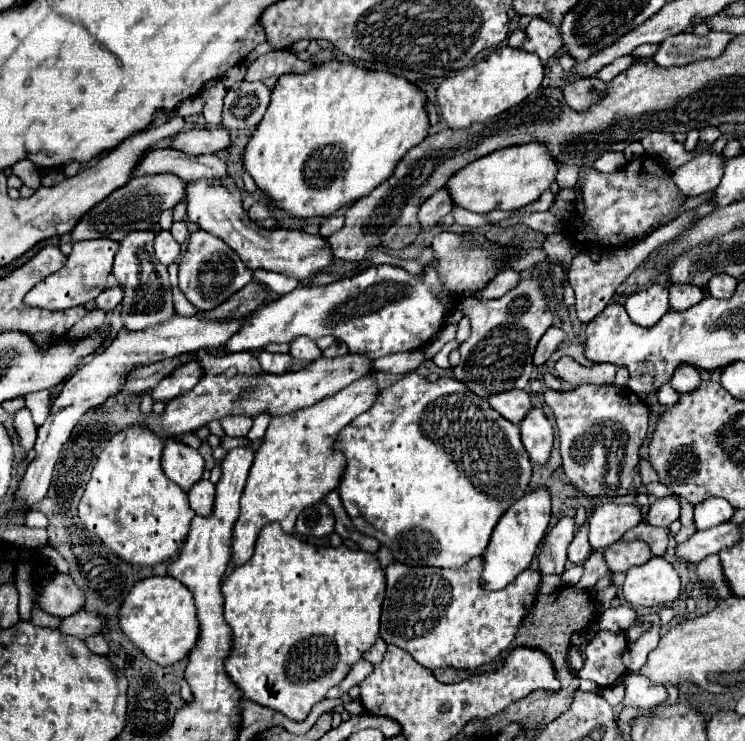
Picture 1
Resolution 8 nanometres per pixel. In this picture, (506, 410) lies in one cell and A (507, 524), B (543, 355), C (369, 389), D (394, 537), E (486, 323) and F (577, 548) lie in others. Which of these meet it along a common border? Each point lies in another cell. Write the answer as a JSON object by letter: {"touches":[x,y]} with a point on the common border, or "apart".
{"A":"apart","B":"apart","C":"apart","D":{"touches":[500,414]},"E":{"touches":[505,391]},"F":"apart"}

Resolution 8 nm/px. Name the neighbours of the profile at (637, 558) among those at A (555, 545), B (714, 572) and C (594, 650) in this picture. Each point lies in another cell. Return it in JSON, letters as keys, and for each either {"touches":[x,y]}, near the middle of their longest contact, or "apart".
{"A":"apart","B":"apart","C":"apart"}

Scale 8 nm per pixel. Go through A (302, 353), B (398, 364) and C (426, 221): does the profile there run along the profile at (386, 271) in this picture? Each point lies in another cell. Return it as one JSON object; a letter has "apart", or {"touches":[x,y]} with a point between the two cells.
{"A":{"touches":[303,335]},"B":{"touches":[396,352]},"C":"apart"}

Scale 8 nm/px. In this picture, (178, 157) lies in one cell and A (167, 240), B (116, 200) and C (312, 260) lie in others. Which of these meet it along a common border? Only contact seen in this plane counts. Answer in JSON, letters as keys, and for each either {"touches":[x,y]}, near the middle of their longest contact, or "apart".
{"A":"apart","B":{"touches":[163,173]},"C":{"touches":[208,179]}}

